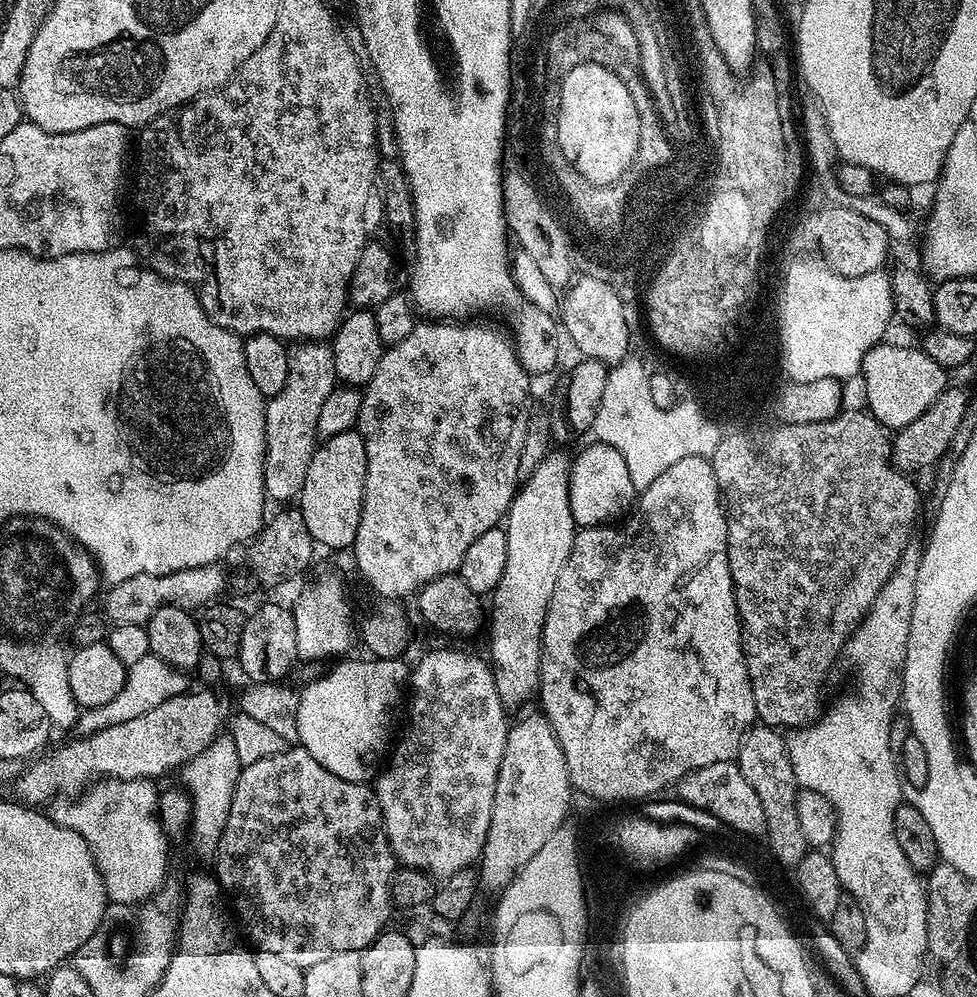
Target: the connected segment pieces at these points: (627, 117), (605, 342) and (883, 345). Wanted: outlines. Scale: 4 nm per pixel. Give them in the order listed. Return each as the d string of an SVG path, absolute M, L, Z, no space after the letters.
M584 63L576 66L570 72L564 86L564 101L560 115L560 141L564 151L573 155L580 170L589 174L592 180L608 181L619 176L625 164L631 160L635 152L635 143L639 140L638 112L634 108L633 99L622 84L617 74L612 73L605 66Z
M584 274L573 279L570 287L563 293L562 307L558 320L563 331L572 335L572 340L580 344L584 340L583 355L590 360L619 362L625 359L628 348L628 316L624 313L626 304L619 300L615 290L606 282Z
M881 342L868 351L862 362L859 375L864 376L864 400L872 417L889 430L910 426L914 418L925 412L949 387L949 373L934 358L930 358L919 347L903 348L900 344Z

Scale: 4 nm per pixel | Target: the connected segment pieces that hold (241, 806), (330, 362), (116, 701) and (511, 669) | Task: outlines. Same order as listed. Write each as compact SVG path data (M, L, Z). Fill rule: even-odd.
M288 746L282 753L241 767L240 776L234 786L233 801L230 802L229 814L226 816L225 828L221 830L221 836L216 842L214 855L215 878L230 901L242 932L244 927L245 934L257 944L255 947L259 951L279 954L282 959L294 962L294 966L306 969L324 961L325 958L330 958L330 954L342 954L342 950L363 952L366 946L370 946L370 942L374 942L374 938L378 938L380 933L389 927L388 919L391 918L392 912L394 913L390 886L392 876L398 870L398 861L392 852L388 835L384 833L384 819L380 803L376 800L376 793L367 783L346 782L346 778L330 774L330 770L314 762L314 758L310 758L310 754L304 748Z
M301 340L293 343L288 350L288 361L290 362L290 374L286 374L286 386L278 393L278 395L271 397L264 405L264 495L269 501L288 500L284 502L292 502L299 497L302 486L306 482L306 470L310 470L310 458L318 447L318 437L316 434L318 414L321 413L322 406L326 403L326 398L330 398L330 394L338 387L332 349L327 343L318 340Z
M150 654L134 662L127 669L122 690L114 694L114 698L110 698L106 706L85 708L77 715L75 731L79 735L89 736L98 730L106 730L106 726L118 726L118 722L130 722L130 718L138 718L138 714L146 714L146 710L154 710L154 706L162 706L162 702L189 691L188 676L187 671L170 666Z
M549 451L546 458L534 470L528 480L519 485L516 497L508 508L506 531L510 550L506 553L506 574L498 582L490 601L496 609L492 612L492 656L490 663L496 673L496 689L505 709L513 710L519 704L535 697L540 690L540 639L544 629L544 619L550 598L554 594L554 582L562 574L566 558L570 558L578 526L570 510L570 470L572 460L564 452Z

